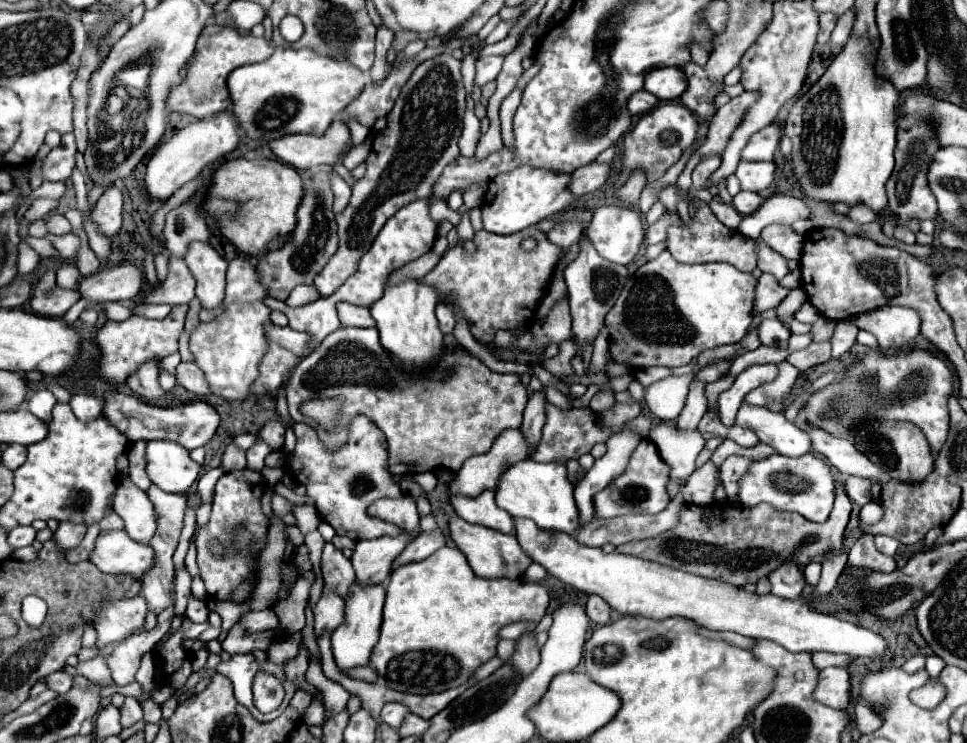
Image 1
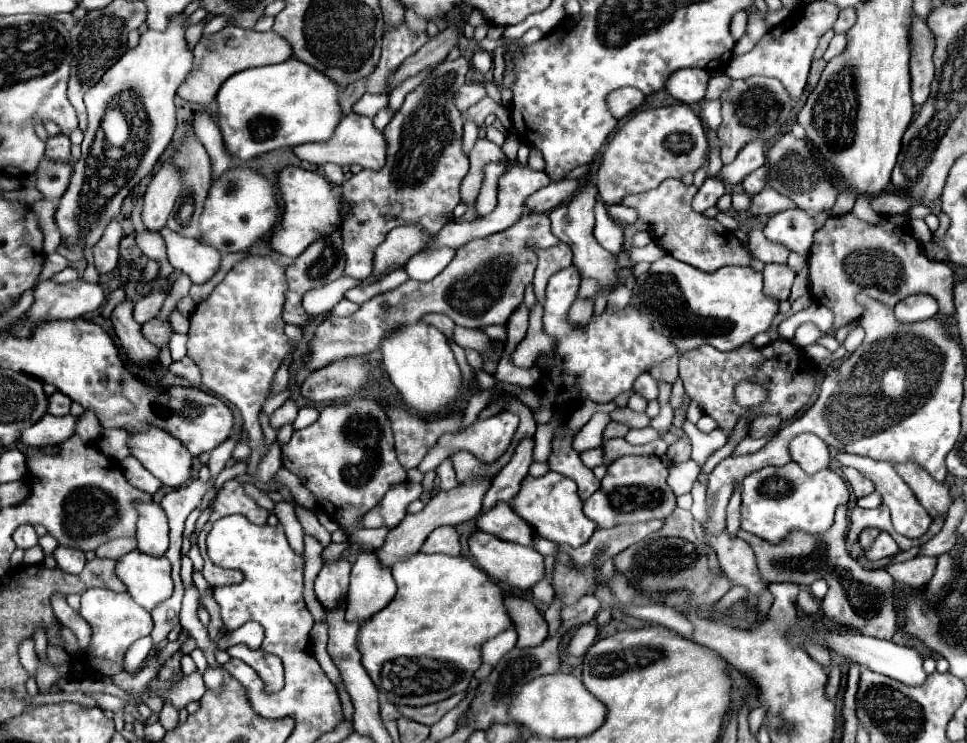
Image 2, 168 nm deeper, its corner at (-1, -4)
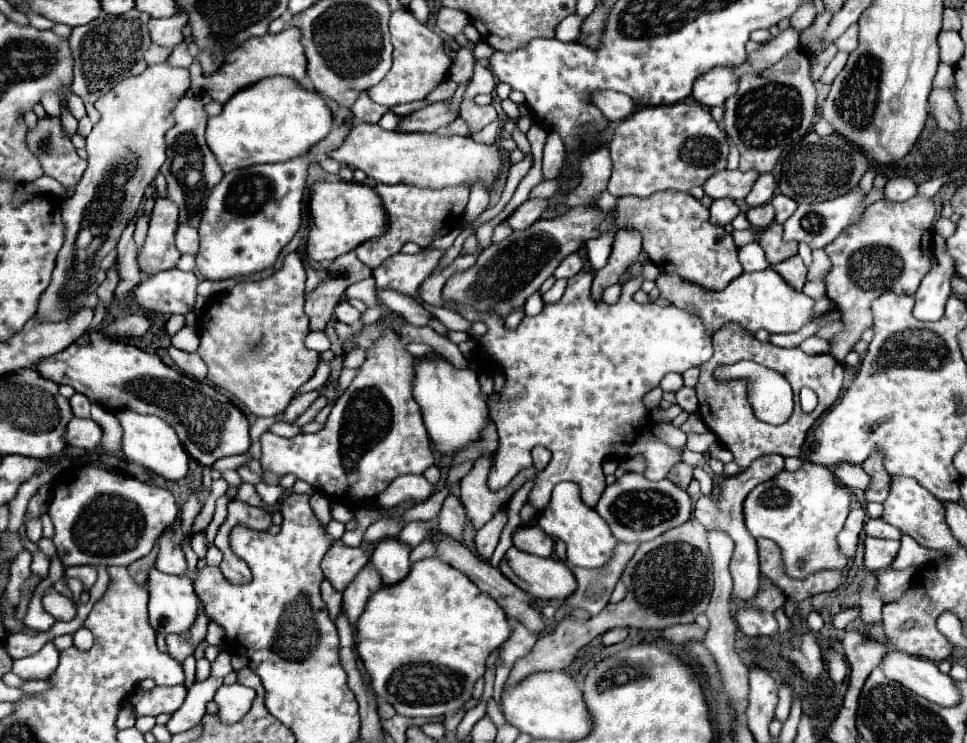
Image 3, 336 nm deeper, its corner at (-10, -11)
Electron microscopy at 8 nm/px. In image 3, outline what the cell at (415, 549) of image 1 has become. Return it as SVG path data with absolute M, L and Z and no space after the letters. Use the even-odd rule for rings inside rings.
M448 494L442 510L440 510L440 522L438 522L438 530L448 536L454 538L456 542L462 542L462 532L464 532L464 520L466 520L466 510L460 502L460 498L456 494Z

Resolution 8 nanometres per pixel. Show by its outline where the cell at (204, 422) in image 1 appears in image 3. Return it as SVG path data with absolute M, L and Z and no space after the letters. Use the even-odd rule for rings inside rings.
M98 330L80 336L72 346L68 346L68 350L62 350L52 358L42 358L34 368L44 378L72 386L76 392L90 398L92 404L100 404L110 412L118 412L128 406L132 412L162 418L176 430L186 452L202 466L210 466L224 456L244 454L250 448L248 420L224 392L220 394L218 388L168 368L154 354L146 354L136 346L106 338Z

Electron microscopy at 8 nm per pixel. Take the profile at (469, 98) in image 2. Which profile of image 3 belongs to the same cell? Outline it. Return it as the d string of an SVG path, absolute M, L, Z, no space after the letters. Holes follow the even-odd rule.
M448 100L444 102L436 102L430 104L418 112L408 114L406 118L402 118L402 132L434 132L440 126L448 126L458 118L458 110L452 108L452 104Z

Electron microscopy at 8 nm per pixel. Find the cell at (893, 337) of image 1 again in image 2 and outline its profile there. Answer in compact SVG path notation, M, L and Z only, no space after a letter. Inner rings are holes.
M909 295L907 299L903 299L895 305L897 319L901 319L905 323L929 319L929 317L935 317L937 313L939 313L939 303L935 303L935 299L931 299L931 295Z

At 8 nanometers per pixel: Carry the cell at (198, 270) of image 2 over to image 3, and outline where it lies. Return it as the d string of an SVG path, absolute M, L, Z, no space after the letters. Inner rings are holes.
M178 226L176 232L176 248L180 254L198 254L198 230L192 230L192 226Z

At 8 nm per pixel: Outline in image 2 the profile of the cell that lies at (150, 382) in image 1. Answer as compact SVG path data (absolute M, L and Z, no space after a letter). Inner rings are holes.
M123 299L111 313L111 323L113 329L117 333L117 337L121 339L121 345L127 353L127 357L133 363L151 363L157 359L159 349L149 343L143 333L141 333L141 325L133 319L133 301Z

